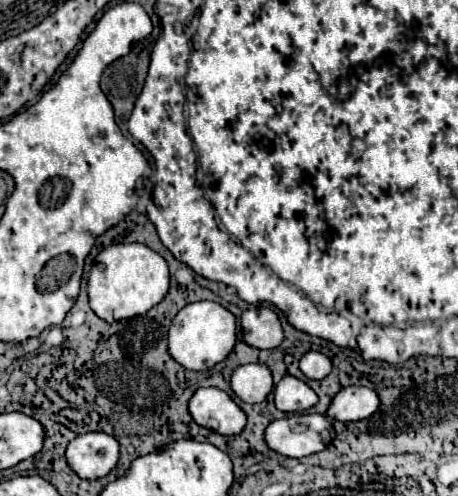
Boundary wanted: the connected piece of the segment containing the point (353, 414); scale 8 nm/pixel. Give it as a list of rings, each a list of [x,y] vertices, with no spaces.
[[[348,386],[342,388],[330,402],[326,416],[340,422],[356,422],[372,416],[378,408],[380,400],[374,390],[364,386]]]

